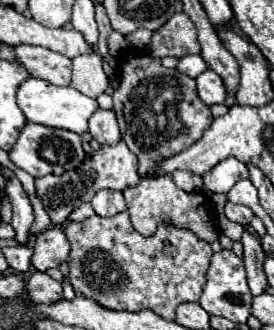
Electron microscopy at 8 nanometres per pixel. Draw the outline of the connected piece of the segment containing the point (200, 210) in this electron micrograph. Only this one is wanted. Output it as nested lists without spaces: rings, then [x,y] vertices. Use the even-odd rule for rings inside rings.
[[[145,177],[137,187],[123,191],[127,201],[127,211],[131,215],[131,223],[135,231],[141,235],[151,235],[157,225],[161,223],[173,223],[183,229],[191,229],[199,239],[211,243],[219,237],[215,225],[213,225],[213,203],[203,193],[185,193],[183,189],[175,187],[173,179],[167,177]]]

